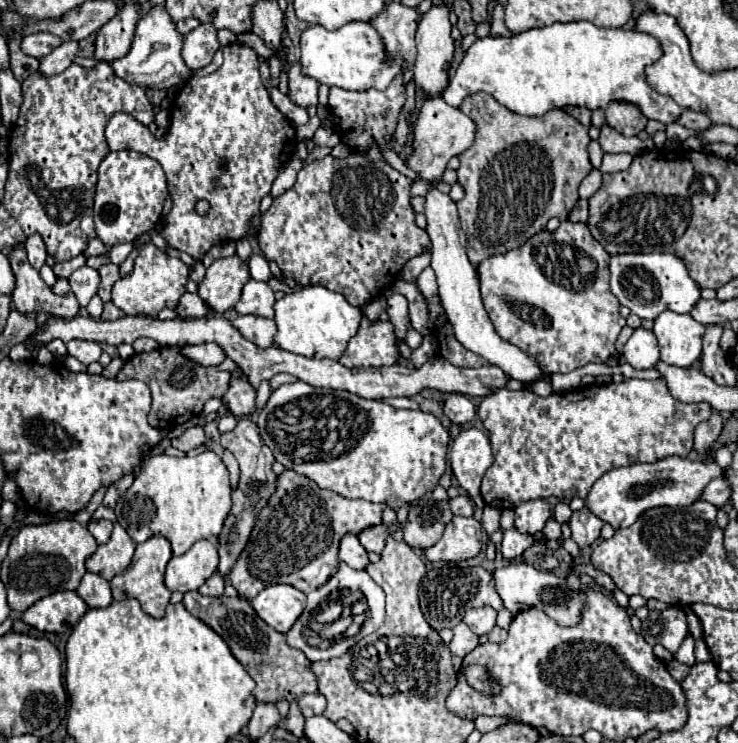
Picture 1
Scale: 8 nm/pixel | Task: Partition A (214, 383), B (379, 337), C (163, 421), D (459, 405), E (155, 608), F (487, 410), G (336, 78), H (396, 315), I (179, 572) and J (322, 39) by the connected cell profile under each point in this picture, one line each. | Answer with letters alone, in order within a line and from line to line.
A C
B
D
E
F
G J
H
I

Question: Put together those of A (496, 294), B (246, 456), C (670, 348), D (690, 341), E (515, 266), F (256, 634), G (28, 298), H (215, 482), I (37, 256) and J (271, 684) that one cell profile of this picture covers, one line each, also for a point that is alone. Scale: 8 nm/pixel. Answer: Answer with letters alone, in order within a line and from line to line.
A E
B
C D
F J
G
H
I

